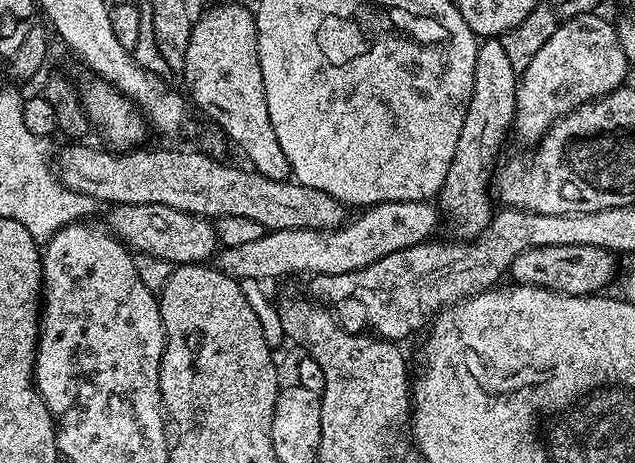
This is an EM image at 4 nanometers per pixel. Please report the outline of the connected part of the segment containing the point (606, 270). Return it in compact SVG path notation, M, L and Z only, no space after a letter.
M541 246L525 250L511 263L510 275L516 276L519 284L532 284L535 288L550 288L561 296L594 296L615 276L616 253L597 246Z

